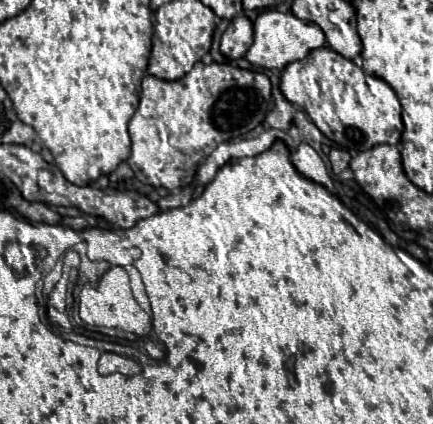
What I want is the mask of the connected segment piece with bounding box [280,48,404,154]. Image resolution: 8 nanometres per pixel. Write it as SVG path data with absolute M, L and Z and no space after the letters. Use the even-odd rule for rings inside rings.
M318 48L318 50L310 52L304 60L288 64L280 78L280 90L292 104L306 110L306 114L320 128L322 134L326 134L330 140L334 140L336 144L340 144L344 150L348 150L352 154L370 150L376 144L398 144L402 138L404 124L402 124L402 116L400 116L402 108L400 108L398 96L392 90L388 92L388 98L378 98L372 92L368 92L364 70L334 50Z

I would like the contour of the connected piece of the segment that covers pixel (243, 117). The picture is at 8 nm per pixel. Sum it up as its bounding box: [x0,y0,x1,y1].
[128,62,272,188]

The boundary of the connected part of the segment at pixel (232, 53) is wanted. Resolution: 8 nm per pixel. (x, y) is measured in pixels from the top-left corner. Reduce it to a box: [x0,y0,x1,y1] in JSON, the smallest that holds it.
[220,14,254,60]

